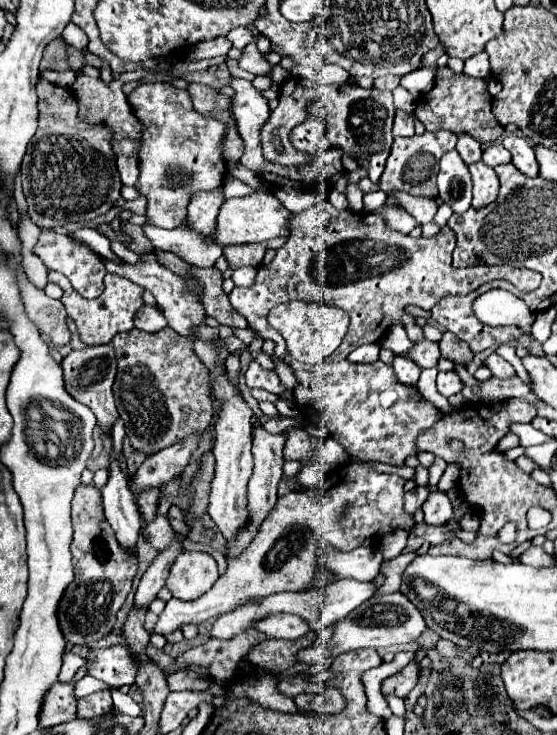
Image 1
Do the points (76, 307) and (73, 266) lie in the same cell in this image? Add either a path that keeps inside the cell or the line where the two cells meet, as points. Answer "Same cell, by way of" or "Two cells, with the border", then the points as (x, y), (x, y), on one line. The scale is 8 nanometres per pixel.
Two cells, with the border (50, 271), (54, 270), (65, 275), (73, 288), (78, 292), (78, 295), (88, 299), (98, 298), (105, 291), (104, 279), (108, 273)

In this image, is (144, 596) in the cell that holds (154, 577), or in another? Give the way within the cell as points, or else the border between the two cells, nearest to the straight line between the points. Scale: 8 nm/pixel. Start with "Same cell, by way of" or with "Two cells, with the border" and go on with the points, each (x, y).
Same cell, by way of (146, 584)

